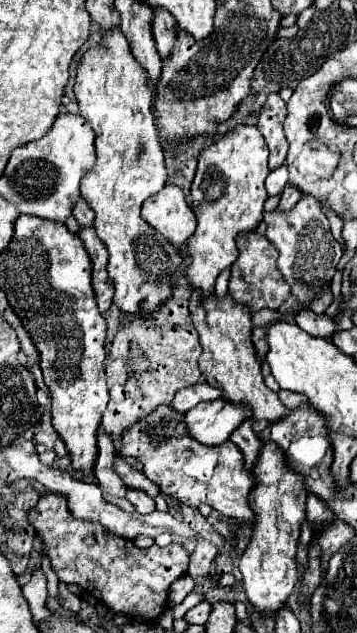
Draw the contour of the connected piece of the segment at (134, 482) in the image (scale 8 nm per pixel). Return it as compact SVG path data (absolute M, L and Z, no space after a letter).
M121 456L115 458L115 472L119 472L119 476L123 478L123 482L129 486L129 488L137 488L137 490L143 490L147 492L147 496L155 498L159 494L159 486L155 482L151 482L143 472L135 470L133 466L125 464L125 460Z

